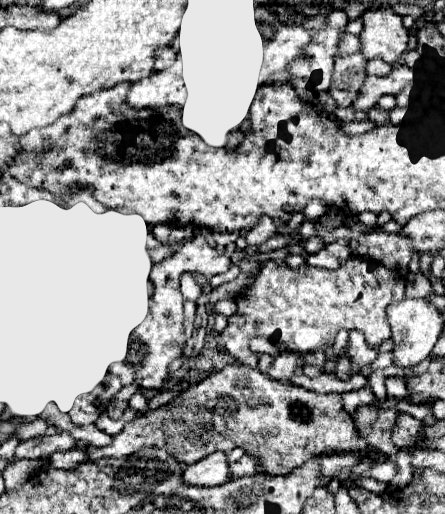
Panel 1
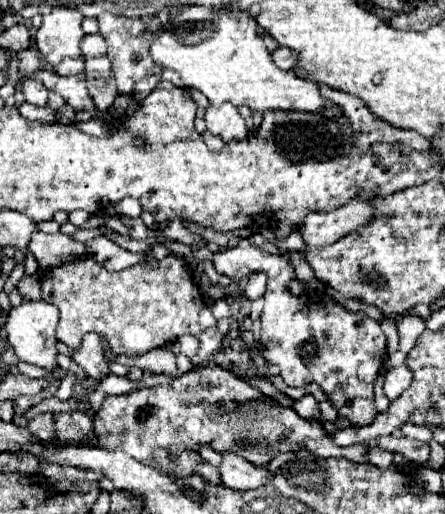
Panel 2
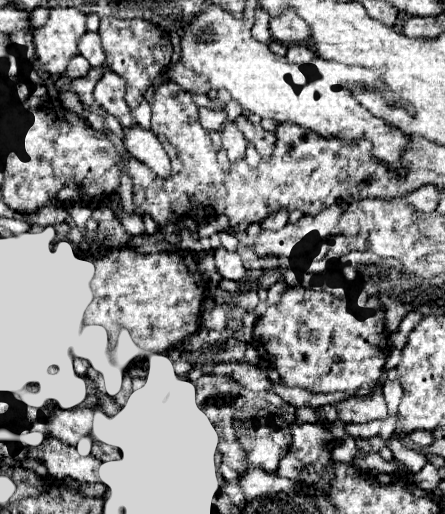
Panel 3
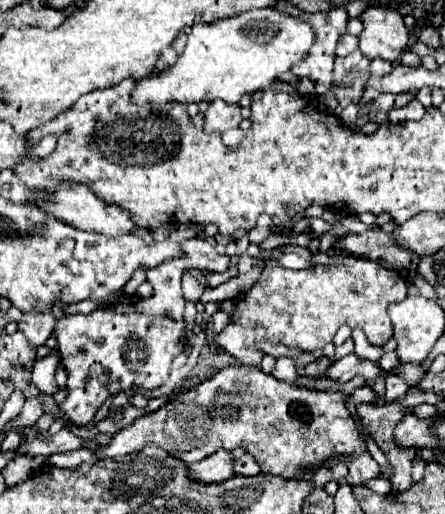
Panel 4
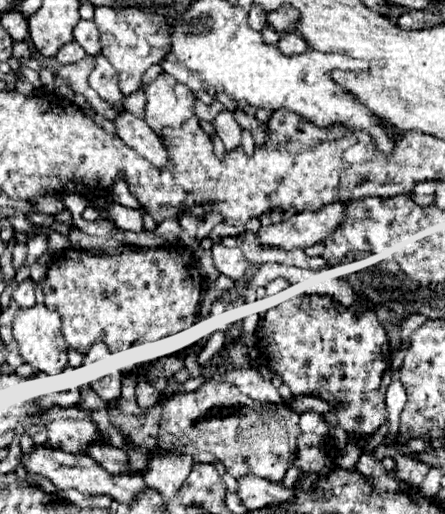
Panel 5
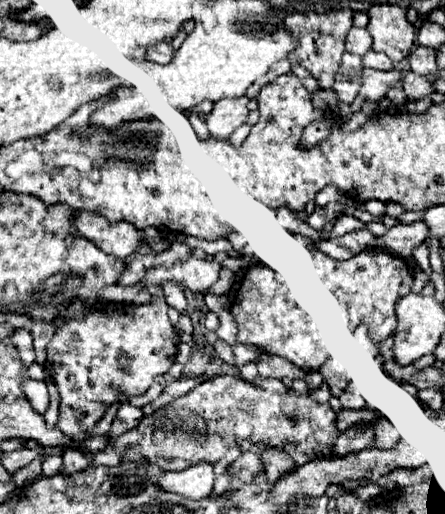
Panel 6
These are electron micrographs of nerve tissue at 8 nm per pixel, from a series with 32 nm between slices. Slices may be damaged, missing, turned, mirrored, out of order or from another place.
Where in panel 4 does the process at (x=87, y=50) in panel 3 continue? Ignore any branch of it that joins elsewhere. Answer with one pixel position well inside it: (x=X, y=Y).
(x=348, y=44)

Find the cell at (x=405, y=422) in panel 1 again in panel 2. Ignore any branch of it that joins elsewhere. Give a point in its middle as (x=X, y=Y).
(x=43, y=427)

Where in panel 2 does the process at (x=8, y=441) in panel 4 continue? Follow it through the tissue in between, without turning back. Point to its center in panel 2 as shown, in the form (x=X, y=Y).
(x=438, y=453)

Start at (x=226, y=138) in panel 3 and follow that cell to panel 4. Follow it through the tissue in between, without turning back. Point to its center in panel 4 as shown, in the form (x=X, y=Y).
(x=220, y=117)

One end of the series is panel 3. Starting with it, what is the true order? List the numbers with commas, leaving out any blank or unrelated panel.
3, 5, 6, 2, 1, 4

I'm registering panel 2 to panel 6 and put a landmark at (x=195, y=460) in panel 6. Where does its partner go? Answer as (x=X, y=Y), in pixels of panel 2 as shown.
(x=242, y=454)

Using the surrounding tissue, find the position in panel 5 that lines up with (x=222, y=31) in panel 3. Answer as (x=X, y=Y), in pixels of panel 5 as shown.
(x=218, y=22)

